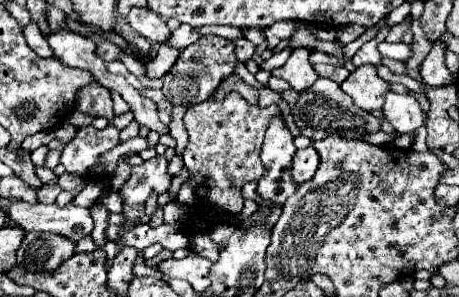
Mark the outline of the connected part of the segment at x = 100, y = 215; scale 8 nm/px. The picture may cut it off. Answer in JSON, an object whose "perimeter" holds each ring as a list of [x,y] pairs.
{"perimeter":[[[93,205],[90,208],[90,213],[95,223],[91,237],[93,237],[93,241],[95,241],[99,247],[103,247],[103,245],[105,245],[105,231],[108,227],[110,212],[102,206]]]}

